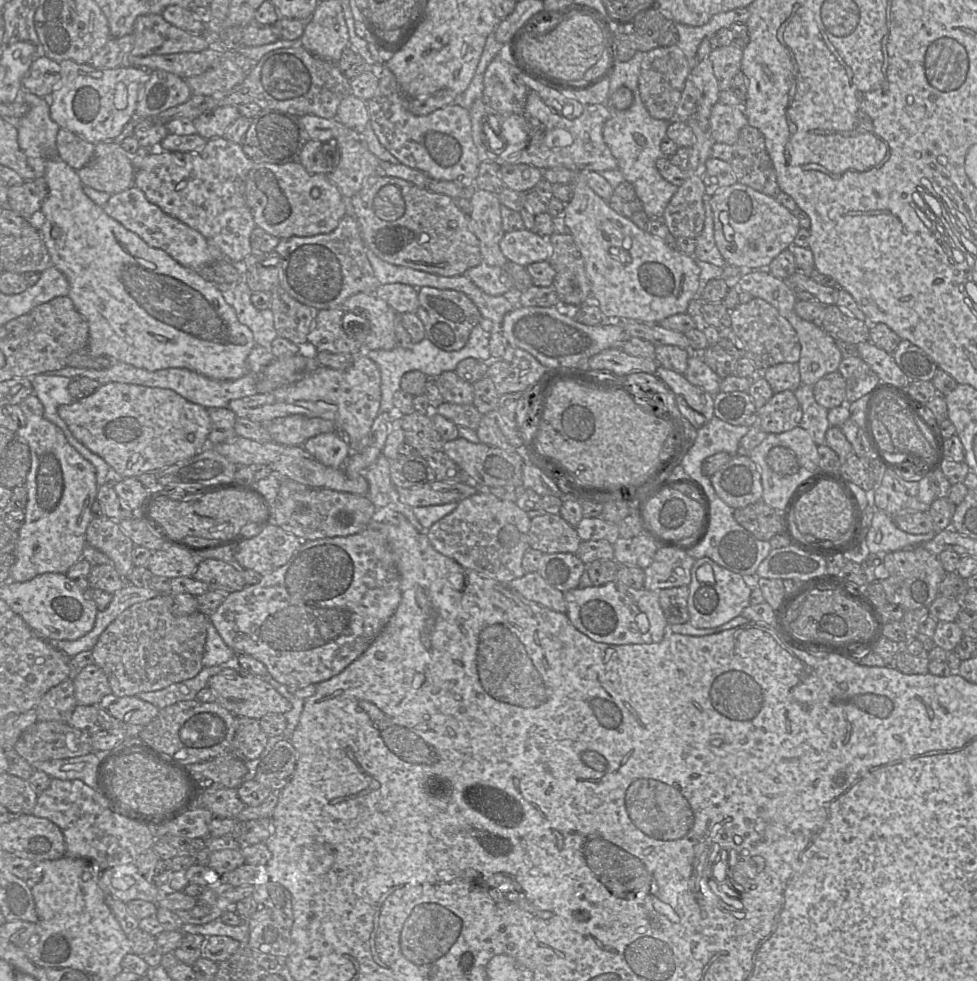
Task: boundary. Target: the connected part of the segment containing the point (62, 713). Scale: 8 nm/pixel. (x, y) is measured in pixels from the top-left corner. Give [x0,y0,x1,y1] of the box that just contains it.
[35,677,77,723]

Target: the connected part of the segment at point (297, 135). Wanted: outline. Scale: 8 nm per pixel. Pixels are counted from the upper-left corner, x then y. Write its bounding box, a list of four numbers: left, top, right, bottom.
[243,109,308,164]

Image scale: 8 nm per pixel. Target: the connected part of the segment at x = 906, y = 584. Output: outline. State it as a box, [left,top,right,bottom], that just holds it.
[876,546,945,611]

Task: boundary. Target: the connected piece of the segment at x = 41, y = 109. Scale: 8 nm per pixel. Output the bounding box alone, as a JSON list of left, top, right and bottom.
[15,91,60,178]

